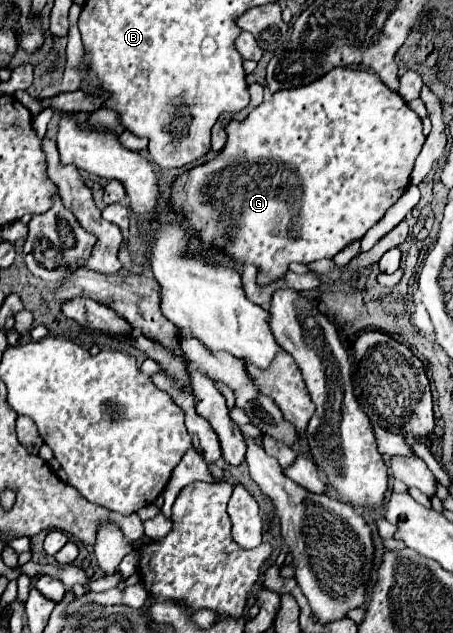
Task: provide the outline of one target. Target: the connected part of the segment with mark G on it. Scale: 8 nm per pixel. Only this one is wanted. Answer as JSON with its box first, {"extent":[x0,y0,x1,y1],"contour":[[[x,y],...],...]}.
{"extent":[173,68,425,284],"contour":[[[337,68],[337,70],[331,70],[329,74],[325,74],[323,78],[311,82],[309,86],[299,86],[293,90],[275,92],[273,100],[257,106],[243,122],[231,120],[231,124],[227,126],[227,144],[225,144],[223,152],[217,154],[217,158],[213,162],[197,166],[197,168],[193,168],[177,178],[177,182],[173,184],[173,206],[179,212],[183,212],[187,216],[187,220],[191,220],[195,230],[201,234],[201,240],[205,246],[225,248],[237,262],[259,266],[261,272],[257,276],[257,282],[267,284],[271,280],[281,278],[287,272],[287,266],[291,262],[311,264],[311,262],[321,260],[321,258],[333,258],[347,244],[361,240],[365,236],[365,232],[371,226],[375,226],[383,218],[383,214],[407,190],[409,174],[411,174],[413,162],[415,162],[423,142],[425,142],[425,136],[421,132],[421,118],[403,102],[403,98],[397,92],[387,88],[377,78],[377,74],[367,72],[367,70]]]}

